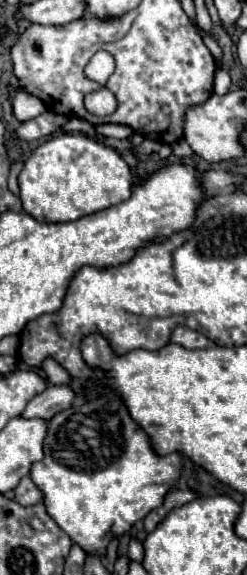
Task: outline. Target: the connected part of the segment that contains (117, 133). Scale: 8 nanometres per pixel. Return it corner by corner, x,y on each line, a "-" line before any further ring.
97,125
97,131
101,135
107,135
107,137
117,137
117,139
129,139
133,135
133,129
131,127
125,127
125,125

